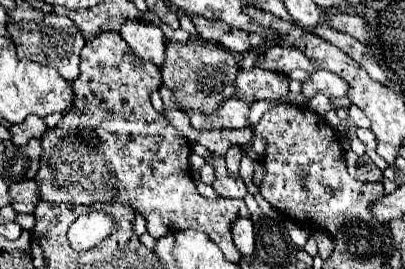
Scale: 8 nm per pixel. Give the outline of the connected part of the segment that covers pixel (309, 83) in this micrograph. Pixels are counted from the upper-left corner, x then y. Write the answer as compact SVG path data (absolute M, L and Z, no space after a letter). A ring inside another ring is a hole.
M316 70L310 74L306 82L302 82L302 98L304 102L310 102L314 94L326 94L326 96L346 96L348 84L340 80L340 76L334 76L326 70Z

